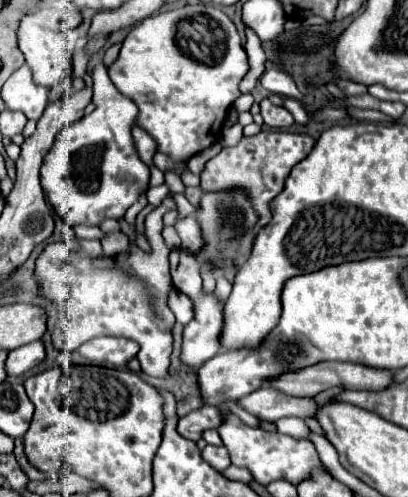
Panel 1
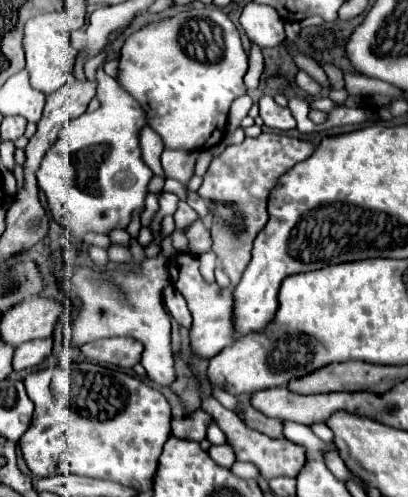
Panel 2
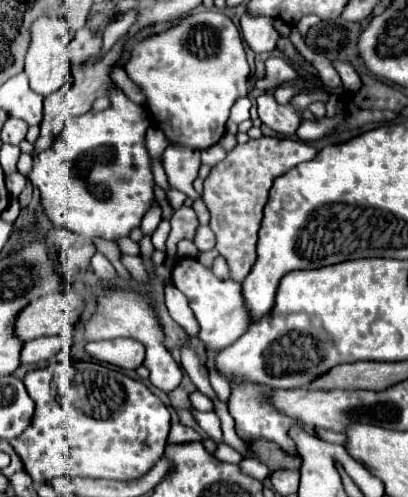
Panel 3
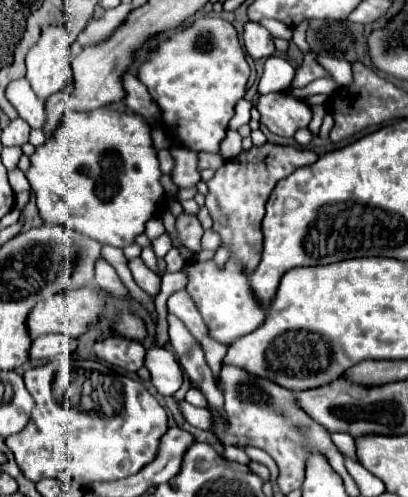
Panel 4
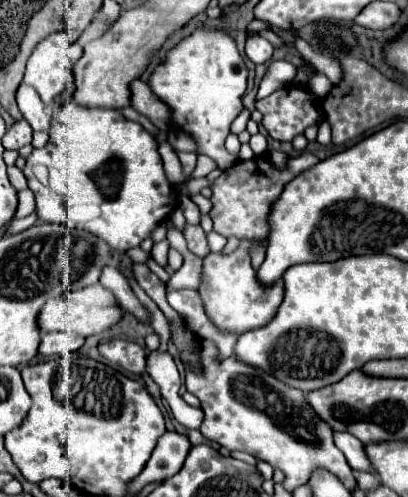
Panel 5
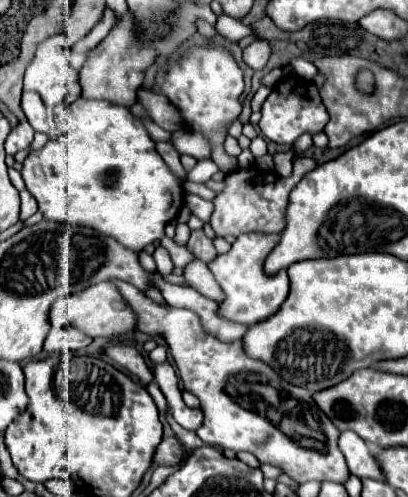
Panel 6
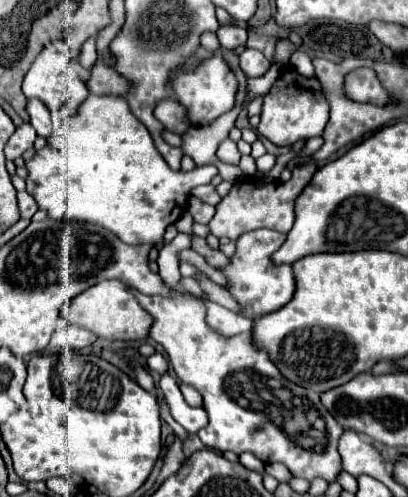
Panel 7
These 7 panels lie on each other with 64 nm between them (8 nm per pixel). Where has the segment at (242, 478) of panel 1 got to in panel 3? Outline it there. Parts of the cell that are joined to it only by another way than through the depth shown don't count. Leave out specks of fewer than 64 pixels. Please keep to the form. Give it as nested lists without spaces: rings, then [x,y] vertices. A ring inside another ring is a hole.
[[[244,458],[244,460],[240,462],[240,470],[242,470],[244,474],[248,474],[248,476],[258,478],[258,480],[268,478],[268,468],[264,468],[264,464],[260,464],[258,460],[252,460],[252,458]]]

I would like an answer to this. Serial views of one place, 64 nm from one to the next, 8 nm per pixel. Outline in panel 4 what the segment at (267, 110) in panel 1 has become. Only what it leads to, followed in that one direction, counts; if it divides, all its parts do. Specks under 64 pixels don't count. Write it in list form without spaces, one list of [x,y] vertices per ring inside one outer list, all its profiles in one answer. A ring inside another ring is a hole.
[[[264,94],[258,98],[256,102],[256,108],[260,112],[260,122],[264,122],[264,126],[268,126],[270,132],[278,134],[278,136],[294,136],[298,128],[304,128],[310,124],[312,120],[312,110],[308,108],[302,100],[298,98],[292,98],[292,96],[284,96],[284,94]]]

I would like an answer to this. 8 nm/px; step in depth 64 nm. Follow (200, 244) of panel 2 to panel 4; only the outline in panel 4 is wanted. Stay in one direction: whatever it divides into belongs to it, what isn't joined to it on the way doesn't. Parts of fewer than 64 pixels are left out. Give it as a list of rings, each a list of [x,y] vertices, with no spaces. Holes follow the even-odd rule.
[[[206,230],[202,236],[202,248],[204,250],[218,250],[218,246],[220,246],[220,236],[216,236],[216,232],[212,232],[212,230]]]

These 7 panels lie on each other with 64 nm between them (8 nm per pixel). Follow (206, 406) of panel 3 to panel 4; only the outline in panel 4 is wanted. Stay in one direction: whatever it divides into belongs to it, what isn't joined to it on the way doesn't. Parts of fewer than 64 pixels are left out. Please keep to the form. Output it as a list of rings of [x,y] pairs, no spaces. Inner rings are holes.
[[[190,388],[188,394],[186,394],[186,402],[190,402],[192,406],[198,406],[198,408],[206,408],[208,406],[208,400],[204,398],[204,394],[196,388]]]

